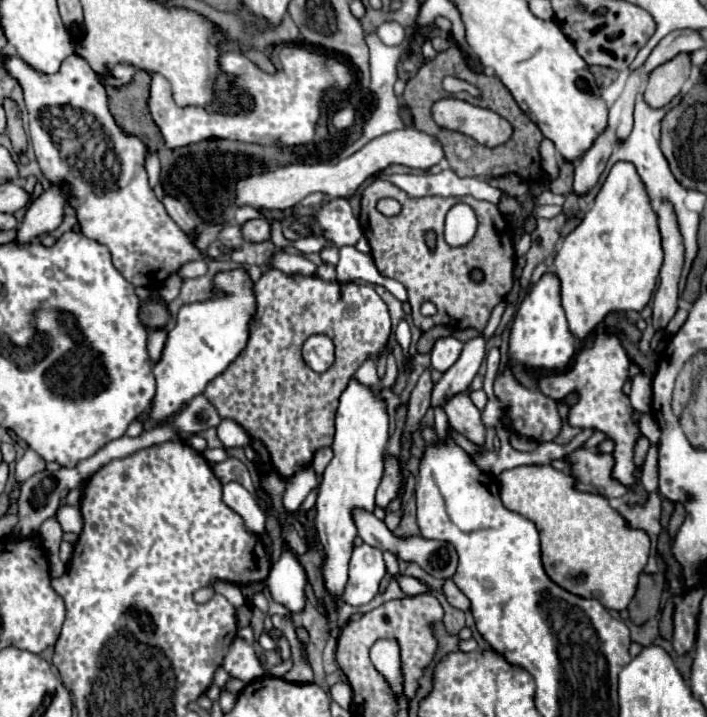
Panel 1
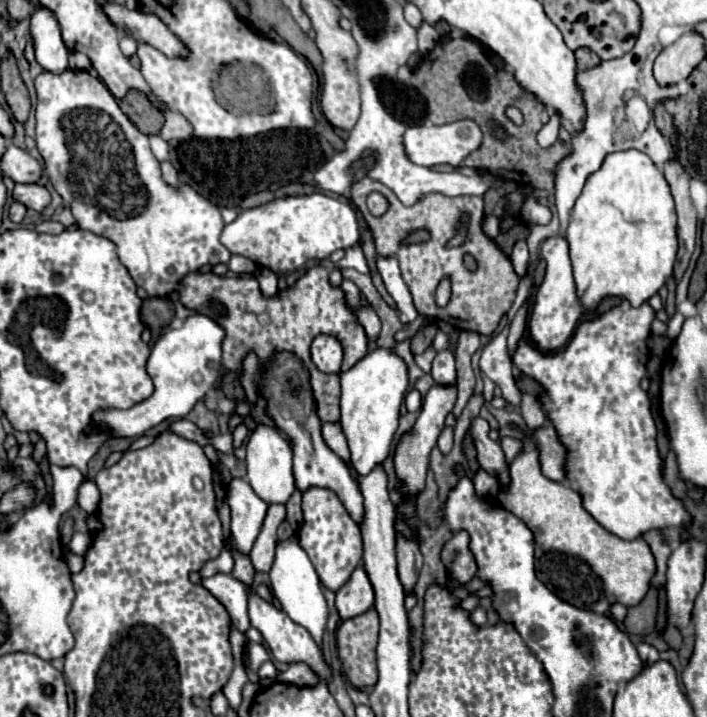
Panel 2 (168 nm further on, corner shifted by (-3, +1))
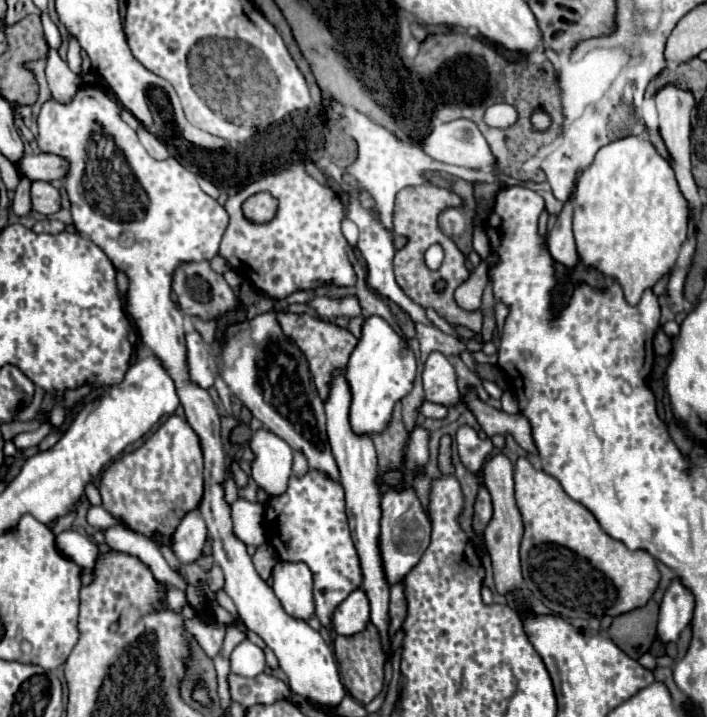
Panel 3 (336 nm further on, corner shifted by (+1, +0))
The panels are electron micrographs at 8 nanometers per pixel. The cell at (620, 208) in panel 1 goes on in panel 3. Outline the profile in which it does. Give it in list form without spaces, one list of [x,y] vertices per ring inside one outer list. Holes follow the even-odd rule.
[[[628,136],[606,144],[598,150],[594,162],[580,174],[576,186],[576,208],[574,208],[574,240],[578,258],[584,266],[596,268],[604,276],[616,280],[626,296],[626,302],[636,306],[646,288],[652,288],[662,276],[666,276],[676,264],[682,242],[686,240],[688,210],[674,172],[668,160],[664,160],[654,146],[636,136]]]

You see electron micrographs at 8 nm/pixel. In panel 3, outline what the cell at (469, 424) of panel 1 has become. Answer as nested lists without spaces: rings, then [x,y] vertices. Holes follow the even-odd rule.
[[[494,454],[486,466],[484,466],[484,484],[492,496],[492,506],[494,506],[494,516],[484,532],[486,548],[490,552],[492,568],[494,568],[494,582],[496,582],[496,592],[505,595],[520,586],[522,574],[520,574],[520,540],[522,540],[522,516],[516,508],[514,502],[514,480],[512,480],[512,462],[504,454]]]

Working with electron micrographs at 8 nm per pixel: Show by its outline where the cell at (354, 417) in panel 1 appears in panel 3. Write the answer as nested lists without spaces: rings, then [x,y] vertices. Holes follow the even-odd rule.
[[[372,316],[362,326],[362,338],[354,348],[348,366],[346,380],[352,392],[350,404],[350,426],[354,434],[380,434],[388,428],[392,420],[394,404],[412,390],[416,376],[416,358],[414,352],[406,348],[406,342],[382,320]]]

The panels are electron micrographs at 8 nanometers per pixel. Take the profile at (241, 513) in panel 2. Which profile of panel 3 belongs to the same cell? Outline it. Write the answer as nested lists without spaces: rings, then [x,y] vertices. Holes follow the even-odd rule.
[[[238,498],[232,504],[232,522],[234,522],[234,534],[244,544],[260,546],[266,540],[264,504],[248,502],[244,498]]]

